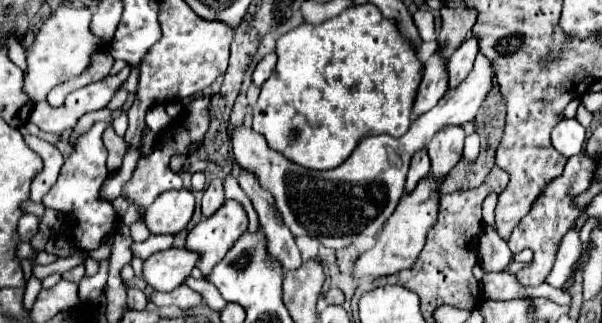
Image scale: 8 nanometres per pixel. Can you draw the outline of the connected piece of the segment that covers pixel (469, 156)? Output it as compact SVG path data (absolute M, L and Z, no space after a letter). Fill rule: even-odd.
M472 133L466 137L466 145L464 145L464 159L468 163L474 163L474 159L478 157L478 133Z

